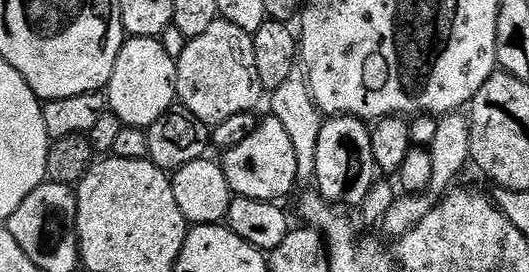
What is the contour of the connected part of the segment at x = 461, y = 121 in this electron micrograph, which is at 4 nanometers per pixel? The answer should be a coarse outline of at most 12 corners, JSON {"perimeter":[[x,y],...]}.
{"perimeter":[[440,116],[424,193],[396,196],[381,232],[401,238],[471,161],[470,120]]}

